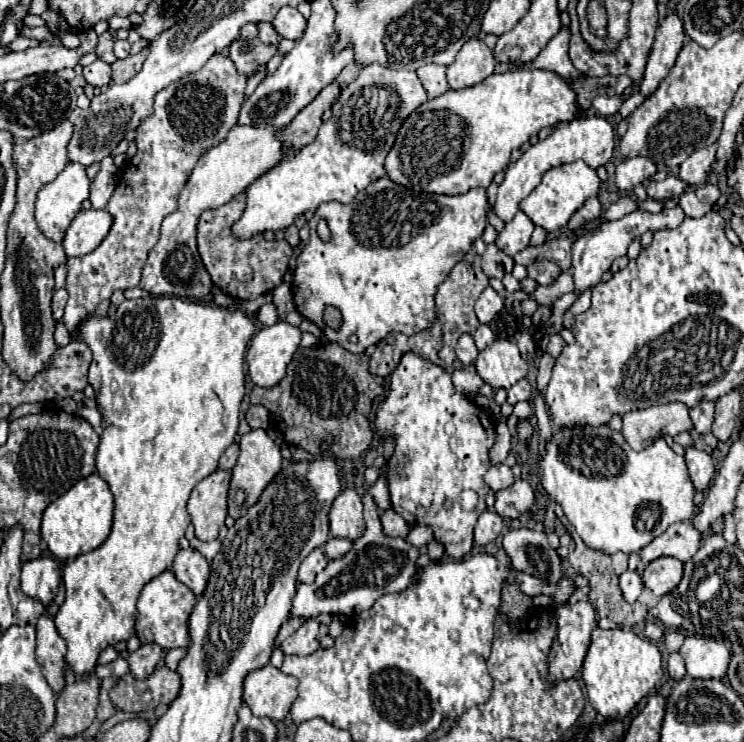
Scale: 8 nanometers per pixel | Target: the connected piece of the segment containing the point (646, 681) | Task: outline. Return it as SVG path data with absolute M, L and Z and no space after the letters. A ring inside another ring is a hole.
M597 627L591 635L591 645L583 661L581 675L593 709L601 713L605 719L621 721L663 677L661 651L653 641L641 639L633 631L625 629L605 631Z

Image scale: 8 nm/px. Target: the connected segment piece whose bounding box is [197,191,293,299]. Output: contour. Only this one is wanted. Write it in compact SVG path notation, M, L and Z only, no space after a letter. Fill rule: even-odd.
M243 191L237 197L233 197L229 203L217 209L203 211L197 223L197 247L205 269L209 271L213 283L221 287L221 291L237 299L257 299L259 295L281 285L281 277L287 271L293 249L285 239L265 241L261 233L253 235L251 239L235 237L231 227L243 215L245 201L247 201L247 193Z

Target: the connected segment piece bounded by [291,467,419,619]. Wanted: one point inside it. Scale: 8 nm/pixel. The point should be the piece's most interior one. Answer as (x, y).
(377, 565)

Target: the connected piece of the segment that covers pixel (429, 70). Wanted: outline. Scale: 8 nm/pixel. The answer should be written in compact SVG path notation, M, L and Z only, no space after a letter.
M423 65L421 69L417 69L417 75L419 75L429 99L435 99L451 89L445 71L447 71L447 67L443 67L443 65Z

